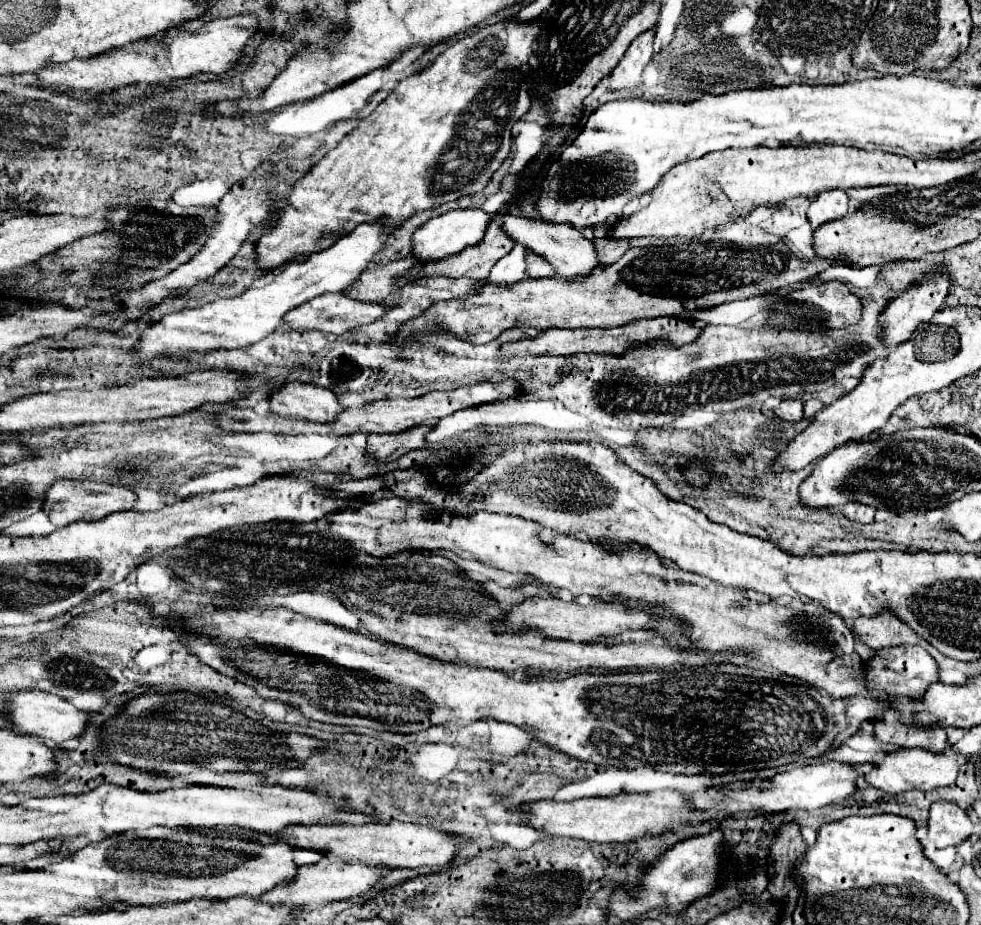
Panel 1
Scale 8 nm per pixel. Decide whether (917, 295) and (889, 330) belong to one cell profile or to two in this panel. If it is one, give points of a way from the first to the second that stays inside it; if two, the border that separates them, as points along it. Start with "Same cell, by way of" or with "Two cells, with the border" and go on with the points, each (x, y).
Same cell, by way of (912, 314)

